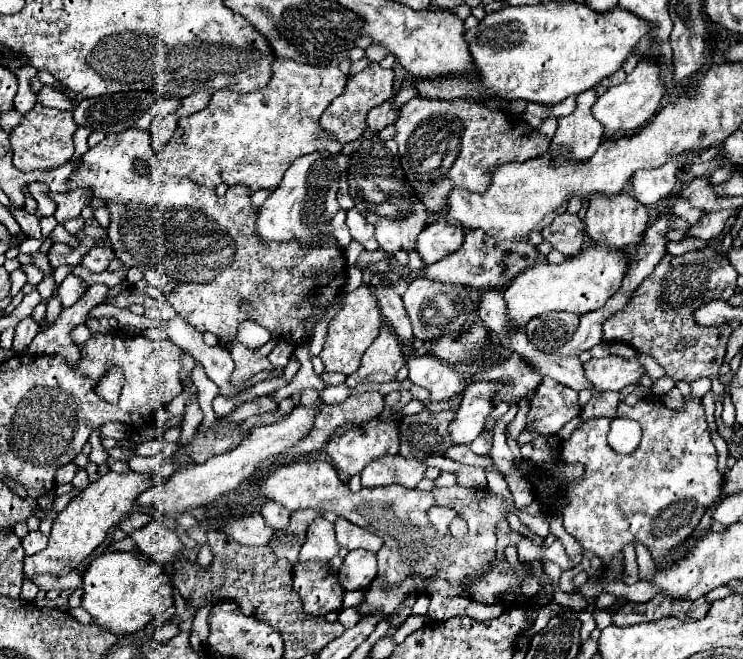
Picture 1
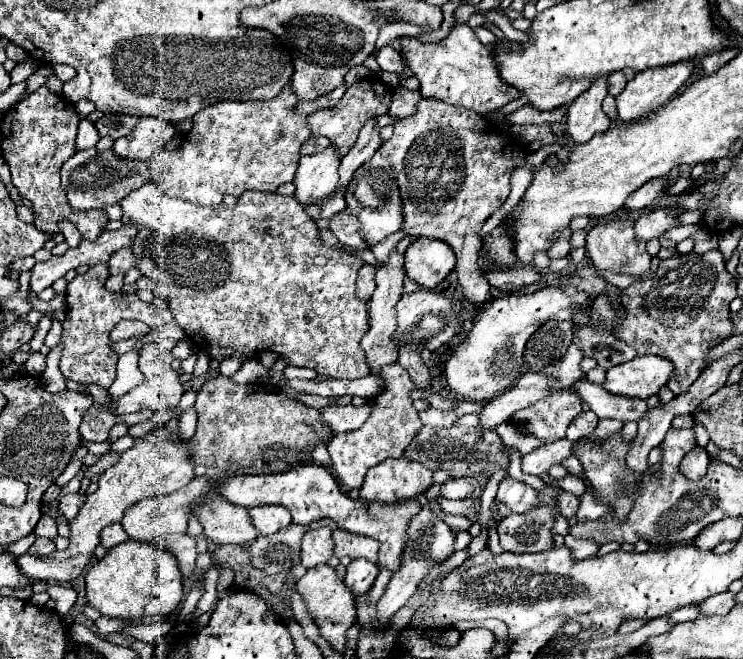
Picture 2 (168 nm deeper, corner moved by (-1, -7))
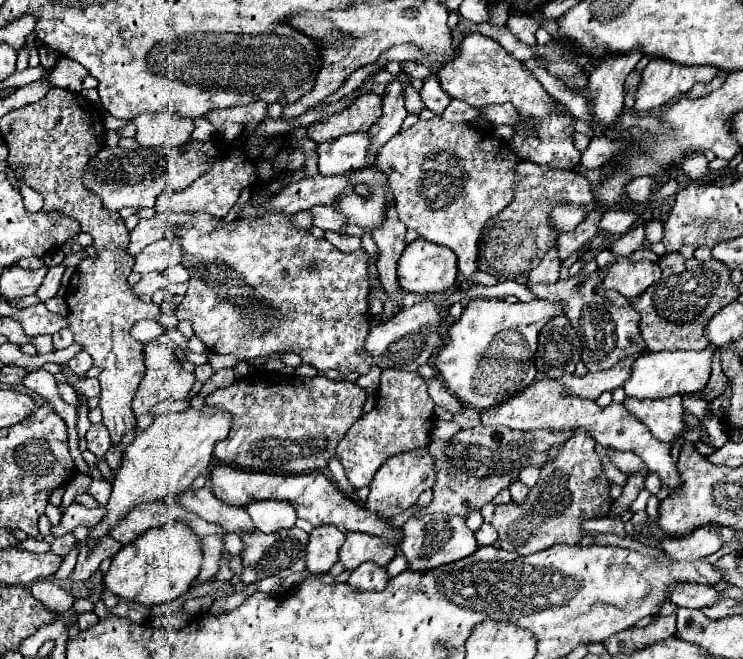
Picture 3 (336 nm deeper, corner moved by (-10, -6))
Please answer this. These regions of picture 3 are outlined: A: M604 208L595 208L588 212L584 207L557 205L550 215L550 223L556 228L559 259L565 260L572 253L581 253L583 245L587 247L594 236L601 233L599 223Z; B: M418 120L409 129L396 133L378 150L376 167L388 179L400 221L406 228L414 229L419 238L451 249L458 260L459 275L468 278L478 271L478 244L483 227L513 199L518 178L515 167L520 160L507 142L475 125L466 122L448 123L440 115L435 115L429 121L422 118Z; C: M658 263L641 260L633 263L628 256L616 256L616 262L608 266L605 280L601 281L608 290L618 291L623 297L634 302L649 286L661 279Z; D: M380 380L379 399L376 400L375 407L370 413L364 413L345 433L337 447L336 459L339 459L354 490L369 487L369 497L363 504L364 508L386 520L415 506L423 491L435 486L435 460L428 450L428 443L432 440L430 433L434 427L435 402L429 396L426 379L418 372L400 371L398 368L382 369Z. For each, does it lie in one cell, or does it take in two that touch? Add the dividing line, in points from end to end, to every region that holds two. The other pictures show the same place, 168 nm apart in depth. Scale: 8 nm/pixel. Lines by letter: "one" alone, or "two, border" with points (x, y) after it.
A: two, border (587, 211), (585, 217), (574, 227), (558, 234)
B: one
C: one
D: two, border (427, 446), (393, 454), (374, 473), (368, 486)

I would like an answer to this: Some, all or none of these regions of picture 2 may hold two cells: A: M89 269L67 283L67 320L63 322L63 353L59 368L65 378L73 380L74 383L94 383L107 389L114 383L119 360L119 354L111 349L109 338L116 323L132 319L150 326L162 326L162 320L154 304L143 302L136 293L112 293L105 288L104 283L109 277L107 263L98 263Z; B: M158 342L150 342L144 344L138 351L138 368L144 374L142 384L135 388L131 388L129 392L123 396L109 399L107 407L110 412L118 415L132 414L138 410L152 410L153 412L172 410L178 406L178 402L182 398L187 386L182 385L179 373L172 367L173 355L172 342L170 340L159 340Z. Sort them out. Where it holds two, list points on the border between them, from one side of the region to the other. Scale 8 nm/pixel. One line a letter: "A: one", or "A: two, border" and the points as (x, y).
A: one
B: one

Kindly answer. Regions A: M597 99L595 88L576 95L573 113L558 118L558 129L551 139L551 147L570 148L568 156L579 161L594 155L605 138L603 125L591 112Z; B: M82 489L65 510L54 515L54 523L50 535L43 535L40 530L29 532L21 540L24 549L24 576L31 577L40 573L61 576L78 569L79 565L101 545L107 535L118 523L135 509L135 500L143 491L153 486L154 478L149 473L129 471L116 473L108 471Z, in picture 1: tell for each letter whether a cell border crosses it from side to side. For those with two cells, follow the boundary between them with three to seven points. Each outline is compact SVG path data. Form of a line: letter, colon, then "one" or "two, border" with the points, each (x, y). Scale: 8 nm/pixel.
A: one
B: two, border (48, 535), (48, 542), (44, 548), (26, 556)

